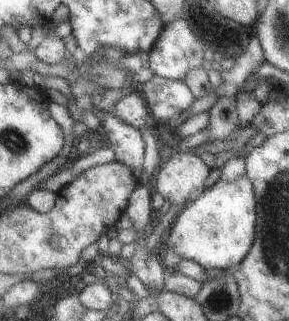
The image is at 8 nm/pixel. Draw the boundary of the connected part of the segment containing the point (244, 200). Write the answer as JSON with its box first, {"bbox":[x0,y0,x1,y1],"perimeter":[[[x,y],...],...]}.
{"bbox":[164,174,257,269],"perimeter":[[[242,174],[231,181],[220,178],[192,202],[189,202],[177,215],[175,223],[170,225],[164,235],[167,247],[180,255],[180,259],[191,259],[204,269],[227,269],[237,266],[249,253],[256,234],[257,200],[252,181]]]}

